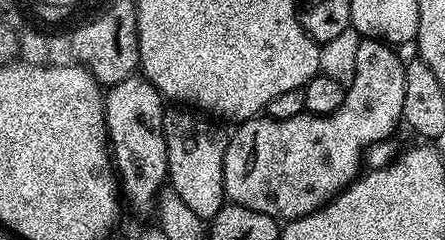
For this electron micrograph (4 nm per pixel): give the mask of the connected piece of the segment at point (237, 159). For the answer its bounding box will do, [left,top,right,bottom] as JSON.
[224,39,406,222]

